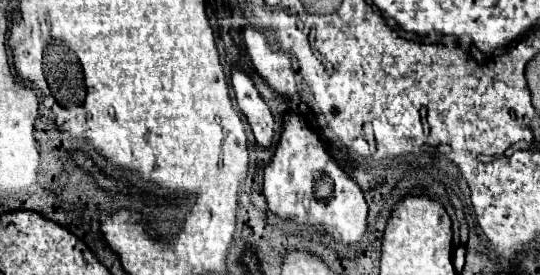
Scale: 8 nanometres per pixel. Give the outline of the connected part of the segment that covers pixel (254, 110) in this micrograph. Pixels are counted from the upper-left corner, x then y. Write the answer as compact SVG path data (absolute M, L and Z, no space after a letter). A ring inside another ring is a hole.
M233 68L231 84L235 90L237 104L239 104L241 112L245 114L245 118L255 134L257 144L261 148L269 148L271 140L273 140L273 116L271 116L269 106L263 102L263 98L255 90L251 78L247 74L243 74L241 70Z

